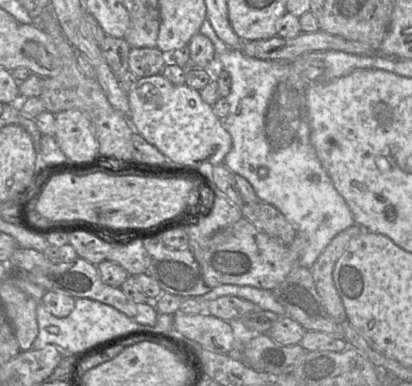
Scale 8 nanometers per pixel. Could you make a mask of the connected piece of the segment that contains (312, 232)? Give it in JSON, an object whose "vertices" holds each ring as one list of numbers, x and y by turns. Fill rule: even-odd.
{"vertices":[[208,19,202,23,199,32,209,38,214,46,217,69,225,69,231,77,231,91,226,97,229,113,221,120,223,127,231,135,232,147,224,159,224,164,233,174,243,176,251,184,259,199,278,209,296,230,297,235,306,239,307,247,297,264,311,270,331,240,355,222,347,203,335,189,311,143,306,90,309,83,328,83,349,75,348,69,351,66,347,60,350,58,346,58,345,52,337,50,309,52,308,57,322,60,326,68,319,80,308,81,294,70,290,62,260,60,228,47,217,37]]}

